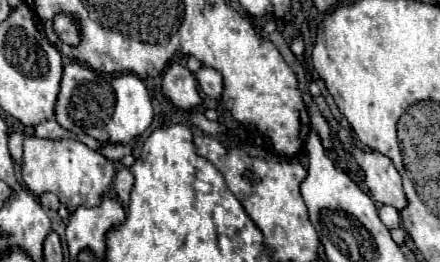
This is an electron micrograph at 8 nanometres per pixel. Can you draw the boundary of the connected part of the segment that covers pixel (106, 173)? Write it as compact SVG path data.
M26 134L20 174L22 174L22 184L34 196L40 196L44 192L54 192L60 198L60 202L74 212L80 204L96 206L98 198L102 198L102 194L108 194L116 170L108 158L104 158L96 150L90 150L86 144L74 138L44 140Z

